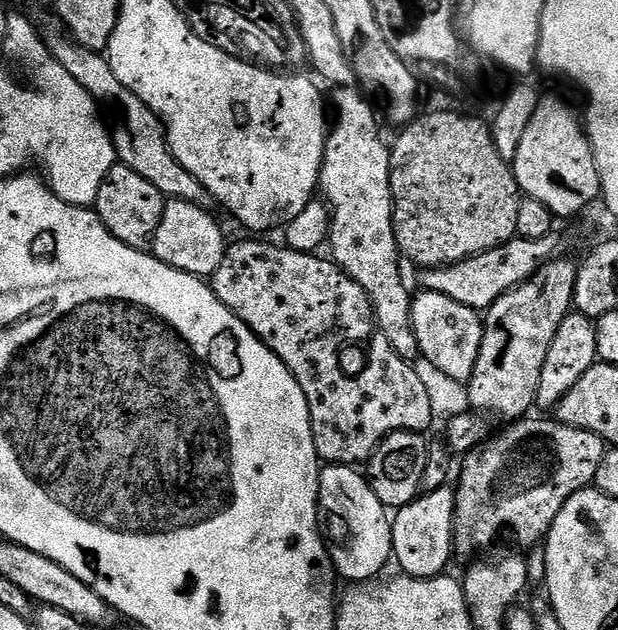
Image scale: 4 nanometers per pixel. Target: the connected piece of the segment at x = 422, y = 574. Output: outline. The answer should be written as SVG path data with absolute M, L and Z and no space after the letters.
M446 485L428 491L413 502L400 508L392 516L393 559L402 567L406 576L415 579L433 579L436 575L446 574L445 566L449 558L454 558L453 518L457 496L452 486Z

